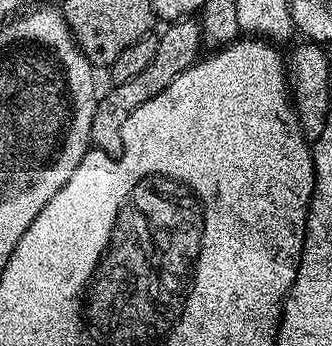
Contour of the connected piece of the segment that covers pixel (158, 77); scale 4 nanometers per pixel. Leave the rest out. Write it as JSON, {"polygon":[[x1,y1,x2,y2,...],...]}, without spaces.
{"polygon":[[182,19,166,24,164,28,165,30,157,37,155,59,151,59,151,63,147,63,147,71,139,71,139,75,135,75,135,79,122,85,114,84,113,90,106,97,104,94,100,98,95,111,95,119,91,119,89,139,92,148,101,149,108,154,120,150,123,123,127,123,131,111,143,107,143,103,147,103,147,99,155,99,155,95,159,95,159,91,171,87,171,83,175,83,175,79,179,79,179,75,183,75,183,71,187,71,198,61,199,52,197,53,197,51,202,50,203,47,200,20]]}

